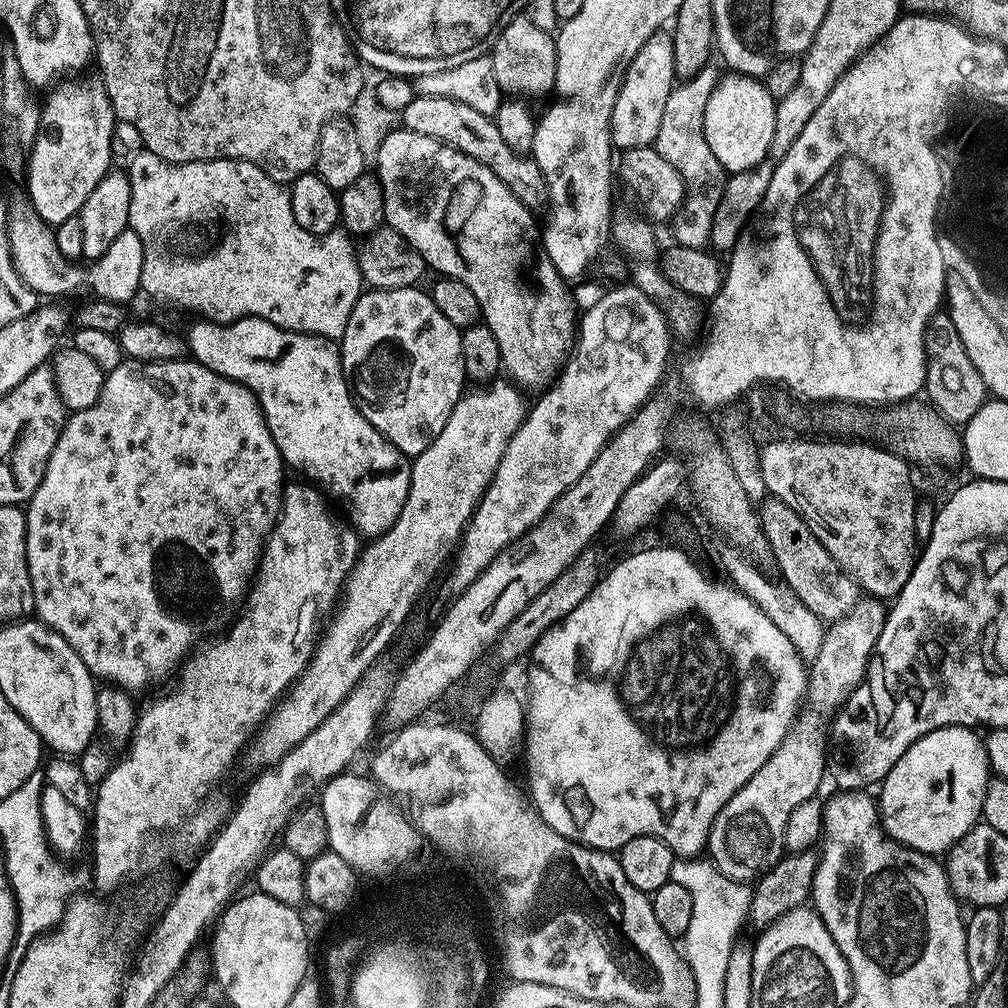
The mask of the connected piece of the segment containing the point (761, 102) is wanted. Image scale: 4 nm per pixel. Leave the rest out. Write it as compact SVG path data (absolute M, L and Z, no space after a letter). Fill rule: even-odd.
M728 74L710 96L704 115L704 133L714 158L722 162L725 173L745 172L761 167L772 152L776 101L759 79L739 74Z

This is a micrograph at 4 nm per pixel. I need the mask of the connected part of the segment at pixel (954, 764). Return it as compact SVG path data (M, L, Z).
M959 724L934 730L921 740L914 741L906 754L902 754L902 758L898 758L898 762L894 762L894 766L888 769L878 788L878 813L879 822L889 840L905 848L913 848L915 852L944 854L971 828L976 827L984 811L990 767L983 739L974 733L971 727L961 727Z

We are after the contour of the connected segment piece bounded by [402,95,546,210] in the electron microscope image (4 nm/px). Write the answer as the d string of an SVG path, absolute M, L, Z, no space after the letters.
M416 95L402 111L403 127L414 134L429 136L449 148L457 148L462 154L485 164L515 194L527 208L536 210L546 200L544 175L531 155L515 152L498 134L495 119L489 118L481 111L466 106L466 102L455 101L448 97L422 97Z

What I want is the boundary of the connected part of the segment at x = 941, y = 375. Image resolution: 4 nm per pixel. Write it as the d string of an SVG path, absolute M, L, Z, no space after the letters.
M941 310L932 317L928 324L924 340L924 353L928 356L928 372L924 375L924 388L930 399L931 407L943 420L953 426L964 426L977 414L984 402L989 399L990 391L982 374L970 362L970 354L966 354L966 346L962 346L962 338L947 311Z

